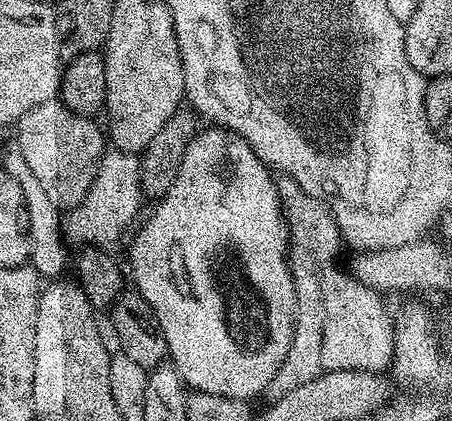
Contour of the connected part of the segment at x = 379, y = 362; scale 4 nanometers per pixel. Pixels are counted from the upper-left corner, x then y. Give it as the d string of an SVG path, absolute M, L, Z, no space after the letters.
M281 174L276 179L276 192L280 195L280 205L286 212L288 221L288 238L290 240L290 266L292 280L296 283L296 321L292 328L292 344L290 353L286 353L286 361L282 369L274 377L266 392L269 400L281 399L306 381L314 381L323 374L324 368L329 371L370 371L384 373L393 366L396 358L396 325L393 316L388 315L388 307L384 304L385 296L381 292L370 289L347 270L340 271L336 258L340 255L342 240L340 227L332 215L328 204L310 197L289 175Z

